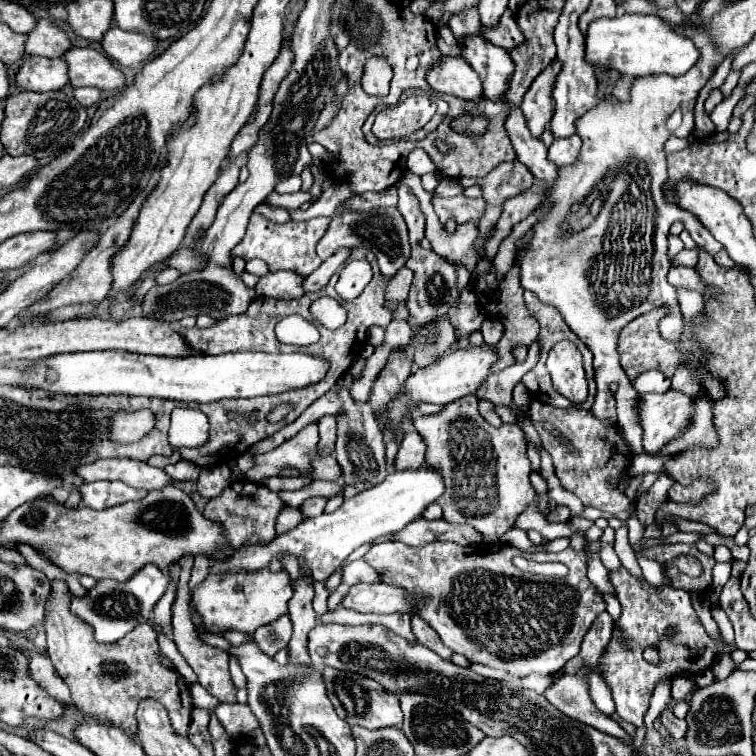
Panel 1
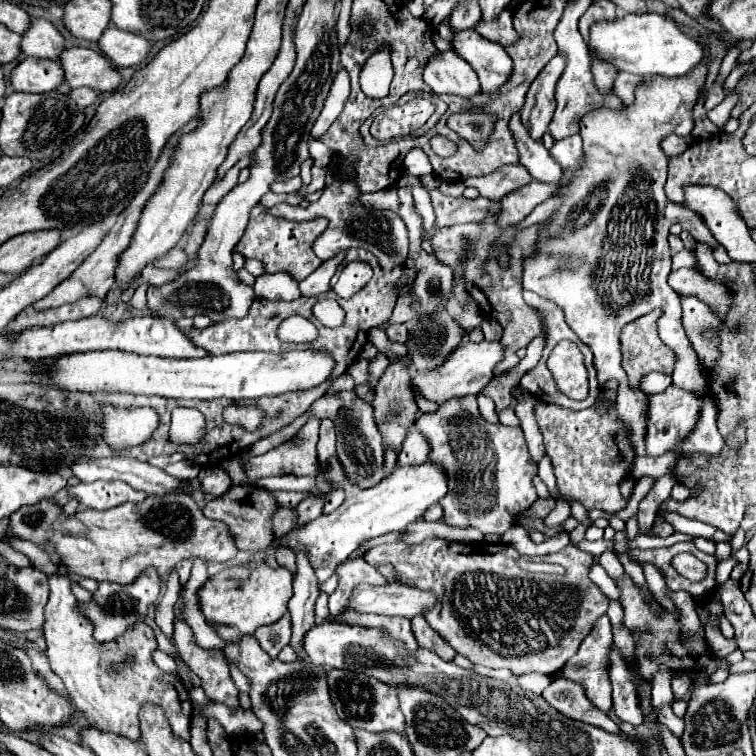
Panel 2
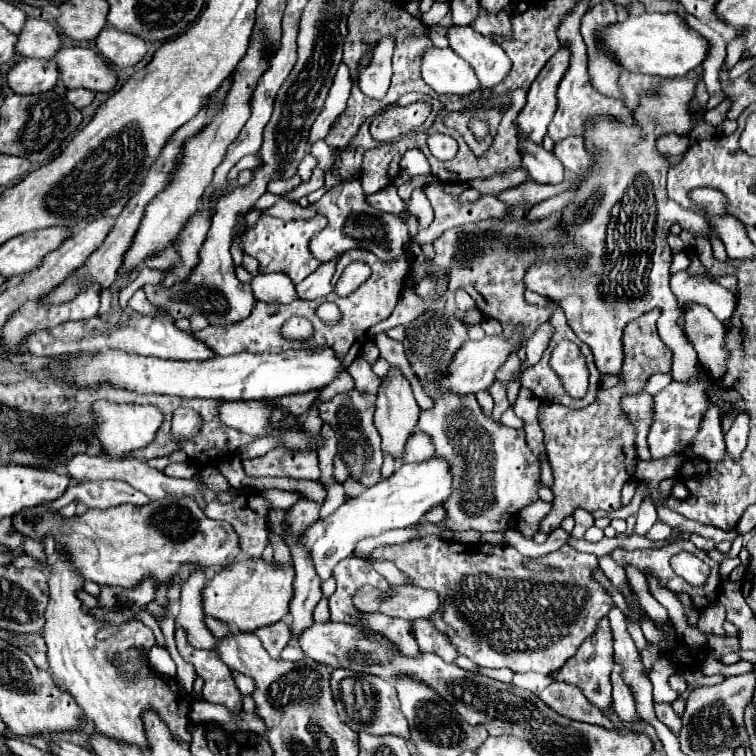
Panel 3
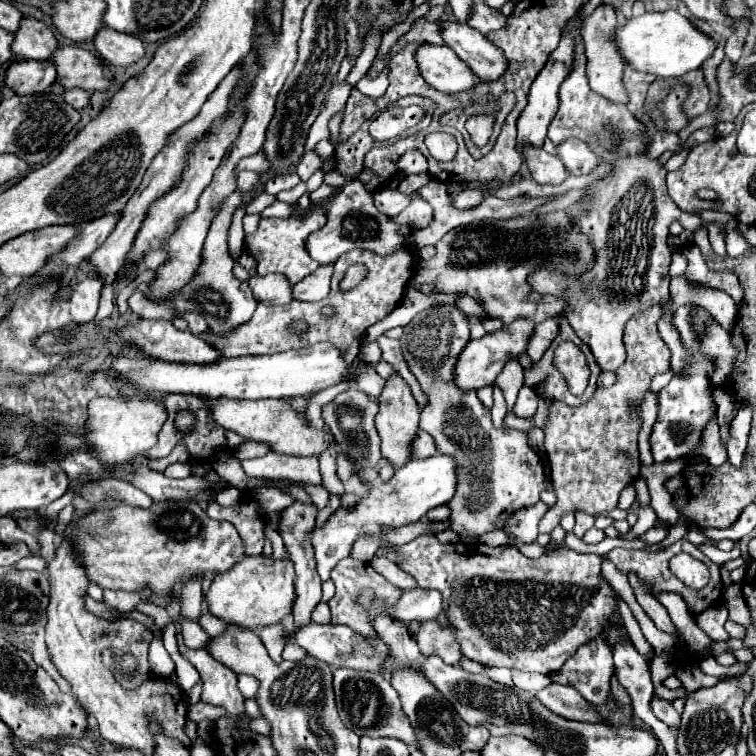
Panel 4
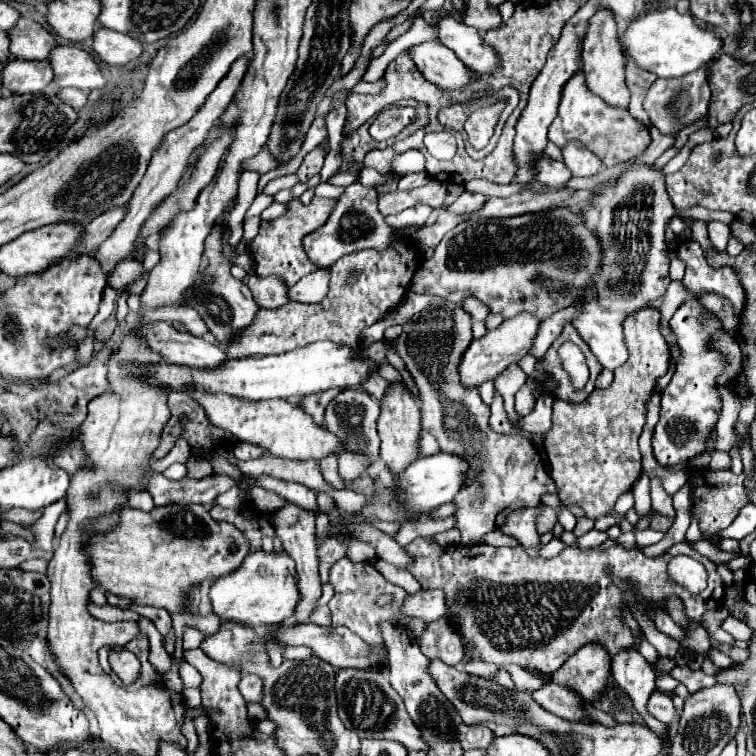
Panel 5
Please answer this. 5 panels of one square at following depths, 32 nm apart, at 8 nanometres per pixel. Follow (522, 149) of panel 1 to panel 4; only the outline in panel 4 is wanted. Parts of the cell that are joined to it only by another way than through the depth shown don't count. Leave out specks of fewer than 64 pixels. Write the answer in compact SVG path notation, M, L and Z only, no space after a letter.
M544 150L540 152L528 152L528 162L526 168L530 170L530 176L538 184L562 184L568 178L568 170L564 164L556 158L546 154Z

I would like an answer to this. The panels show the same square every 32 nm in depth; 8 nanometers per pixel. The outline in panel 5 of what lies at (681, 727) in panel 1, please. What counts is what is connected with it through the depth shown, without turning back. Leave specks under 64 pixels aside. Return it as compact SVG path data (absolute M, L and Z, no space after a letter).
M654 690L648 698L646 708L656 720L660 720L664 724L672 724L672 720L678 722L678 714L674 712L674 704L672 704L672 698L668 694L662 694L662 692Z

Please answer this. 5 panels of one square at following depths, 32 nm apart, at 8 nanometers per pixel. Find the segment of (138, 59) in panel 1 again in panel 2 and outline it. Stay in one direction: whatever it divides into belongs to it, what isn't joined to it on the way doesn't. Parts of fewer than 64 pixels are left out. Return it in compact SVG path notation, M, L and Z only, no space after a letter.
M112 26L106 28L98 40L98 48L102 50L102 54L118 68L138 66L146 58L150 46L152 42L146 42L142 36Z

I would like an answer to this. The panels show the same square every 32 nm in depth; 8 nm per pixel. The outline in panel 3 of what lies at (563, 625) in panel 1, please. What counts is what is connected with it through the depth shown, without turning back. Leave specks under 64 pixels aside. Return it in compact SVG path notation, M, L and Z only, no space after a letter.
M424 536L396 546L378 546L370 560L376 558L392 560L416 586L438 590L442 598L442 616L440 612L432 616L434 626L452 638L460 654L486 668L554 674L568 658L576 654L578 646L596 632L598 622L614 608L612 596L594 578L594 572L600 568L598 556L576 552L570 546L562 546L560 550L534 560L536 564L548 564L552 570L526 568L524 564L530 560L524 558L514 546L442 542L438 536Z

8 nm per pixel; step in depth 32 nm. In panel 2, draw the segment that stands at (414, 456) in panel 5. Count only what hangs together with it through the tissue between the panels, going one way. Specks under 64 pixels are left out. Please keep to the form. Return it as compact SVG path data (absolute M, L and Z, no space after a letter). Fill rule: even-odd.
M390 364L388 366L384 376L376 384L372 406L374 406L374 416L380 416L380 420L376 418L376 426L384 438L384 448L392 448L396 454L400 454L402 444L408 436L408 430L410 430L410 426L414 426L418 412L420 412L416 406L416 400L412 398L410 376L402 364ZM394 436L396 436L396 440L394 440Z

